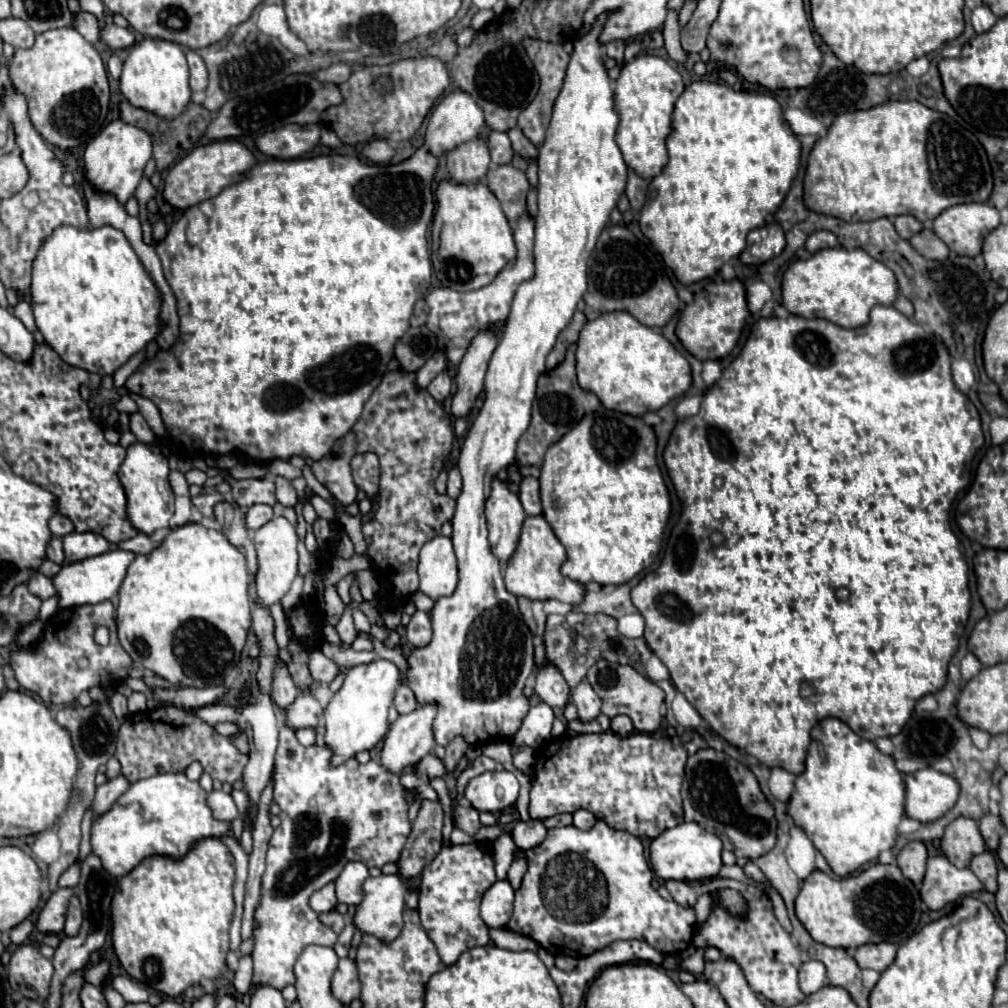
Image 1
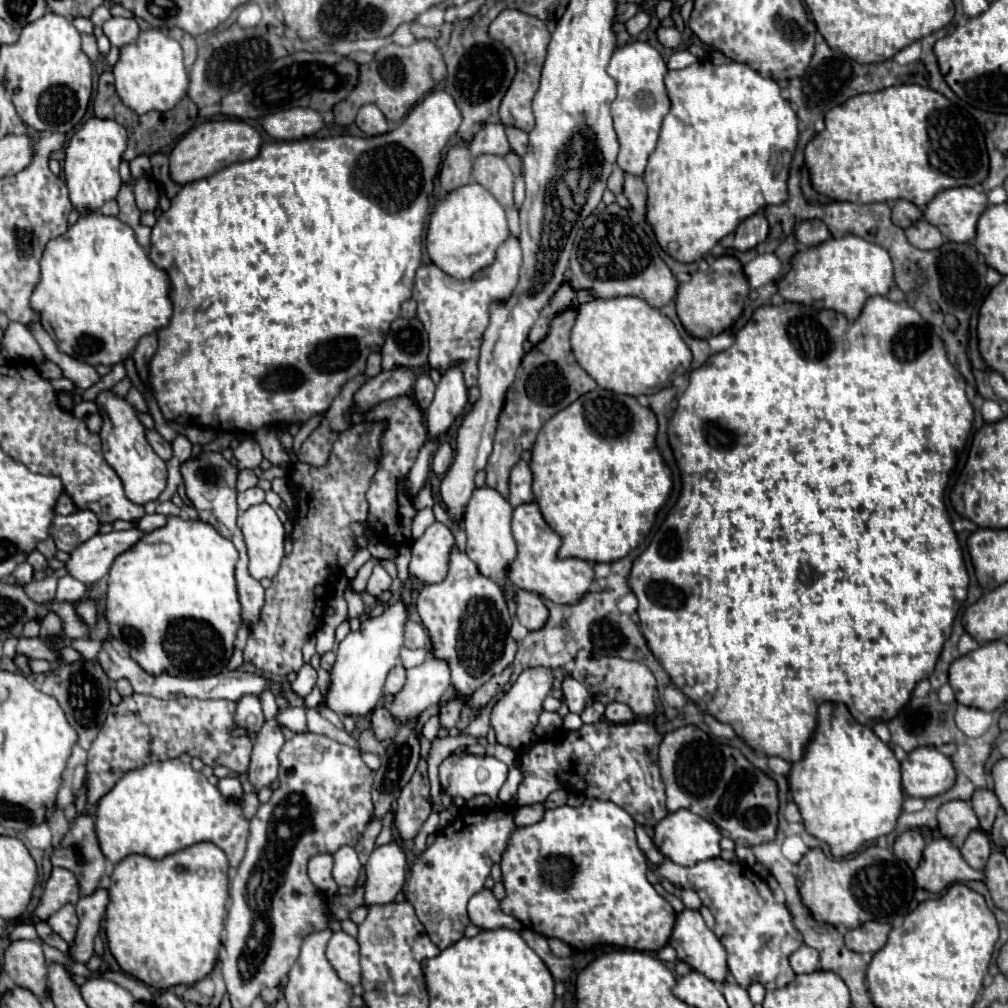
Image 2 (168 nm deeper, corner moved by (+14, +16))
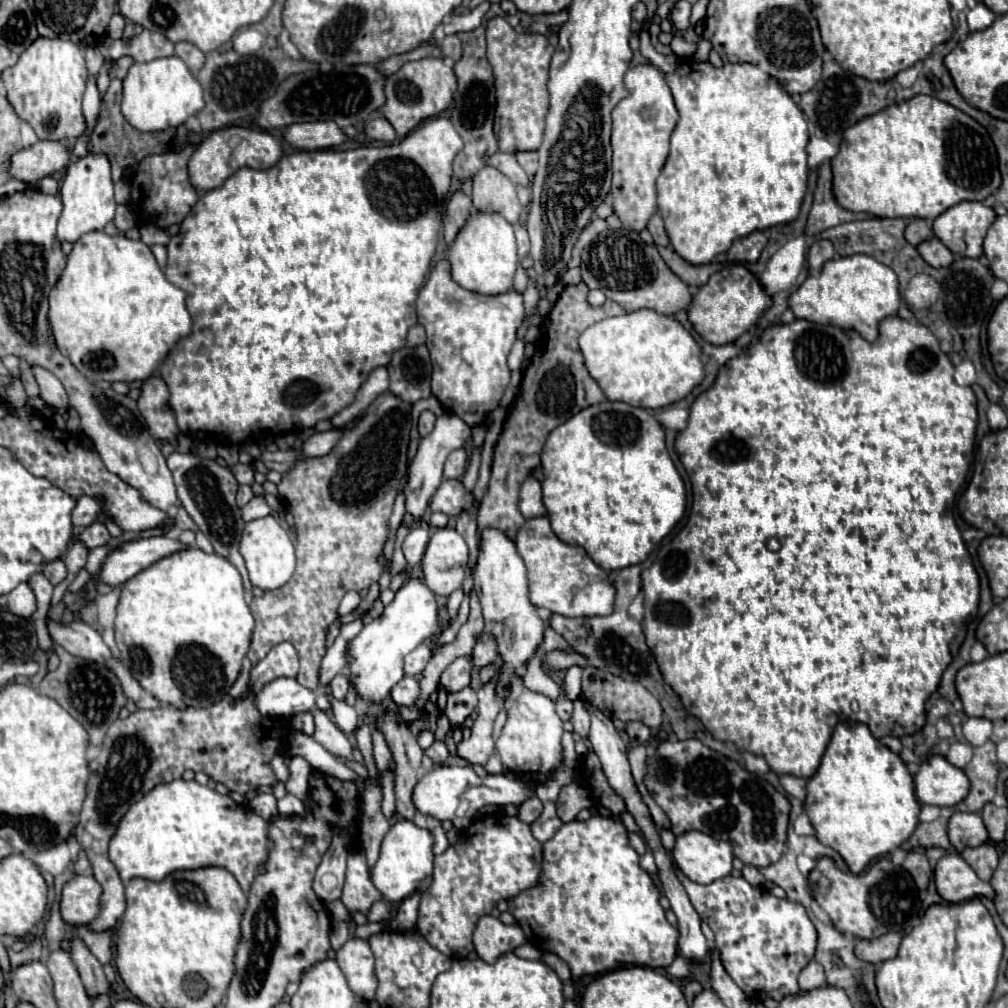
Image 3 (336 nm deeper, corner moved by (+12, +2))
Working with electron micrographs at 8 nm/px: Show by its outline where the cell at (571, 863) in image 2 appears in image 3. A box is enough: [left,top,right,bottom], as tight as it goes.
[509,806,679,978]

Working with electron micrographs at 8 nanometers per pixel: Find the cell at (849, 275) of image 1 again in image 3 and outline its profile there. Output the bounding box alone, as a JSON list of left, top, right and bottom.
[789,254,899,342]

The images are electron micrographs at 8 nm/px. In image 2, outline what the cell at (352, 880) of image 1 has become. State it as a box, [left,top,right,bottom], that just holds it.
[333,846,361,888]

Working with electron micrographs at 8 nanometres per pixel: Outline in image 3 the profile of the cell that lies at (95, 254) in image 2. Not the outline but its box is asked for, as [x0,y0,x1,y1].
[49,230,191,382]

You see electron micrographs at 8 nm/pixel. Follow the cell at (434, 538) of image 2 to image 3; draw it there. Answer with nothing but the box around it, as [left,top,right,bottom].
[423,528,469,596]

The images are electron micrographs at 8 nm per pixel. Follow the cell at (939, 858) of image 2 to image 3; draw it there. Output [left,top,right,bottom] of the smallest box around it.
[935,854,995,902]

